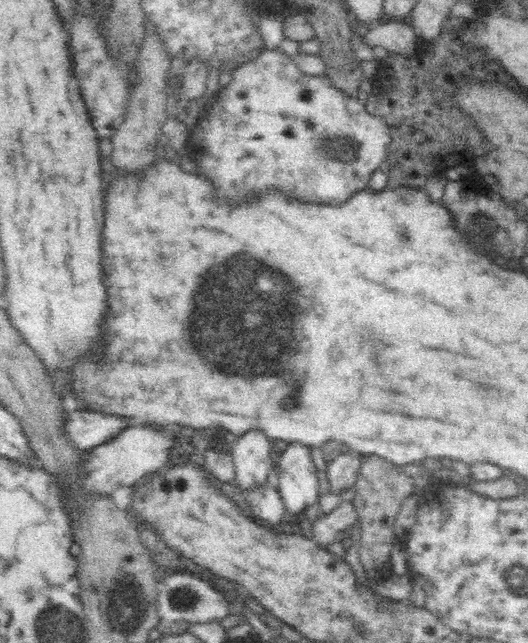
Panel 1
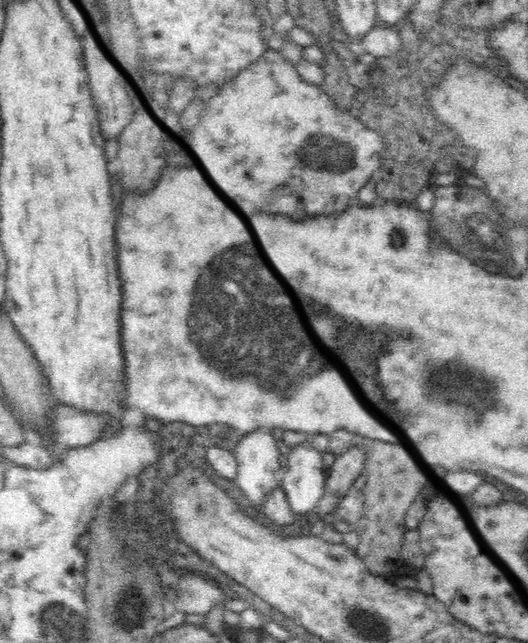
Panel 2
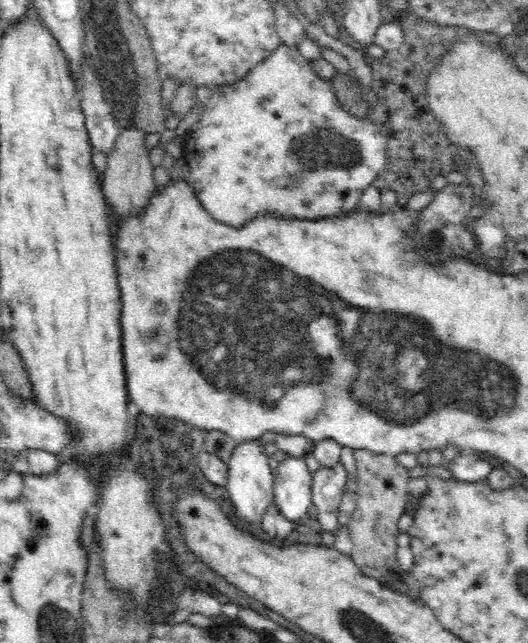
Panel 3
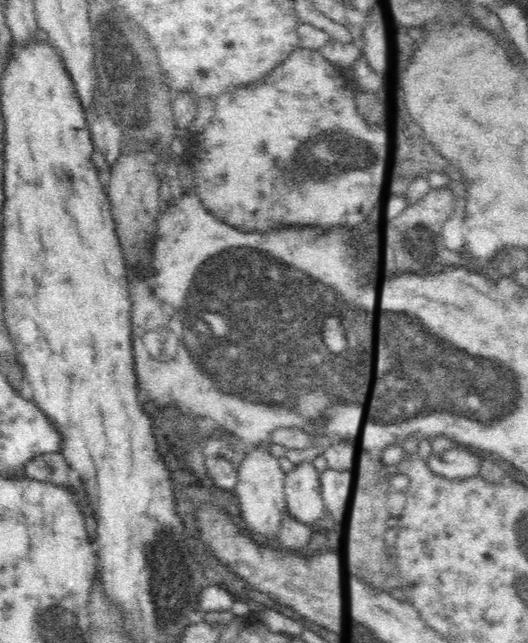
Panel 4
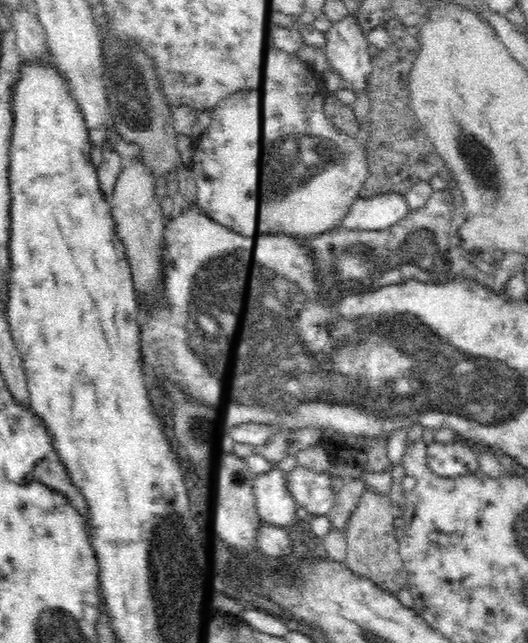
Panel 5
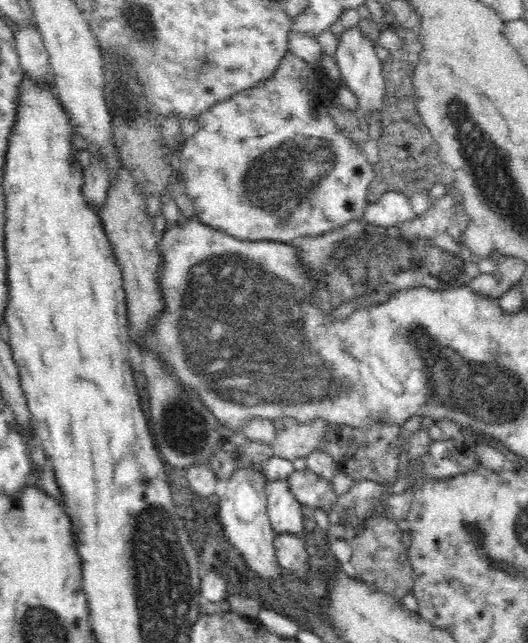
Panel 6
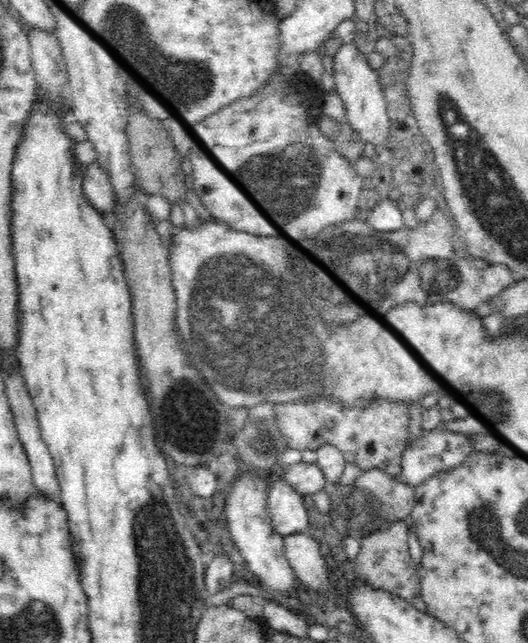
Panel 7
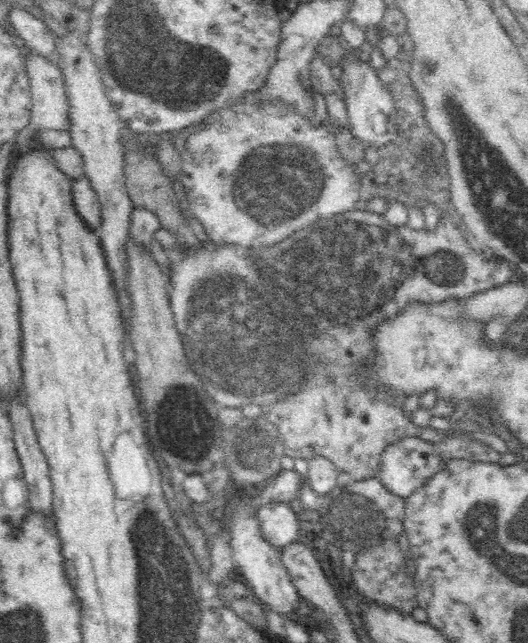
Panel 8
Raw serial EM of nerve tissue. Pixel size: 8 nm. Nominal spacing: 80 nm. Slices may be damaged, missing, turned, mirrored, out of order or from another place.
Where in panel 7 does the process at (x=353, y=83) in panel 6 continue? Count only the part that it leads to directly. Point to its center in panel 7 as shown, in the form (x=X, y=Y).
(x=359, y=85)

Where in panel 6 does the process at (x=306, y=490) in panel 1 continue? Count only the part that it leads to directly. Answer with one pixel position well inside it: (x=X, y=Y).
(x=285, y=510)

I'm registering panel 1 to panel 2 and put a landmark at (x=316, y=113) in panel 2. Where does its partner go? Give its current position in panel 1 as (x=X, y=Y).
(x=324, y=107)

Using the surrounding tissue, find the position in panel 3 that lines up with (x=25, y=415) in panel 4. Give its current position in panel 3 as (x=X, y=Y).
(x=21, y=415)

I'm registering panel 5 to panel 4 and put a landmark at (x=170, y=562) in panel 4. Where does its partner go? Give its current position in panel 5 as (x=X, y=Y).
(x=178, y=564)

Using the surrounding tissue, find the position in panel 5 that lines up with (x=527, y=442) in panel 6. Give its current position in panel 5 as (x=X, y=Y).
(x=523, y=442)

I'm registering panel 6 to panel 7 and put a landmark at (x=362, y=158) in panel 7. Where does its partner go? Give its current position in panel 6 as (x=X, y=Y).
(x=368, y=152)

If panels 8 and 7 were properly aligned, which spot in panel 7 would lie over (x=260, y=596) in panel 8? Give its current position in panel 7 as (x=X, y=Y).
(x=264, y=592)

